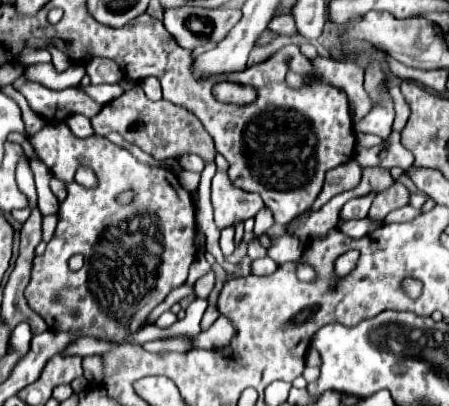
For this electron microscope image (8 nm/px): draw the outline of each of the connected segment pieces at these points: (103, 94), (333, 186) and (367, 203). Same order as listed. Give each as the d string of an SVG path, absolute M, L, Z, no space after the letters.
M77 85L77 89L81 89L83 93L91 95L95 101L102 105L106 105L109 101L117 99L123 93L123 89L119 85L95 85L95 87L93 85L89 85L89 87Z
M355 159L331 169L327 173L327 177L325 177L325 187L323 187L321 195L317 197L313 209L319 209L331 197L335 197L335 195L339 195L339 193L343 193L347 189L355 189L355 185L359 185L359 177L361 175L363 175L363 169L361 169L361 165Z
M373 193L367 195L367 197L359 197L359 199L351 199L345 203L345 207L341 209L341 215L339 219L341 221L349 221L349 219L365 219L367 213L369 213L369 207L371 207L371 201L373 201Z

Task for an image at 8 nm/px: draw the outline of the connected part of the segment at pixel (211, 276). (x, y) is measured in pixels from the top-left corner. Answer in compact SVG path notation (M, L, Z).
M211 269L207 275L203 275L203 277L199 277L199 279L195 281L195 285L193 285L195 297L207 299L209 293L211 293L211 289L213 289L213 285L215 285L215 273L213 273L213 269Z

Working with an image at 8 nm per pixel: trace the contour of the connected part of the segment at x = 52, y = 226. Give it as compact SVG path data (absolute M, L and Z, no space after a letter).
M48 215L43 217L42 221L42 241L48 243L55 232L57 226L57 215Z

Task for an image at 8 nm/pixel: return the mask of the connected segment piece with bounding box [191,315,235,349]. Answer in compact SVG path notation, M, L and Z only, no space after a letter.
M221 315L207 331L201 331L197 337L191 339L193 347L207 347L207 349L223 349L231 343L235 335L235 329L231 323L227 323L227 317Z

